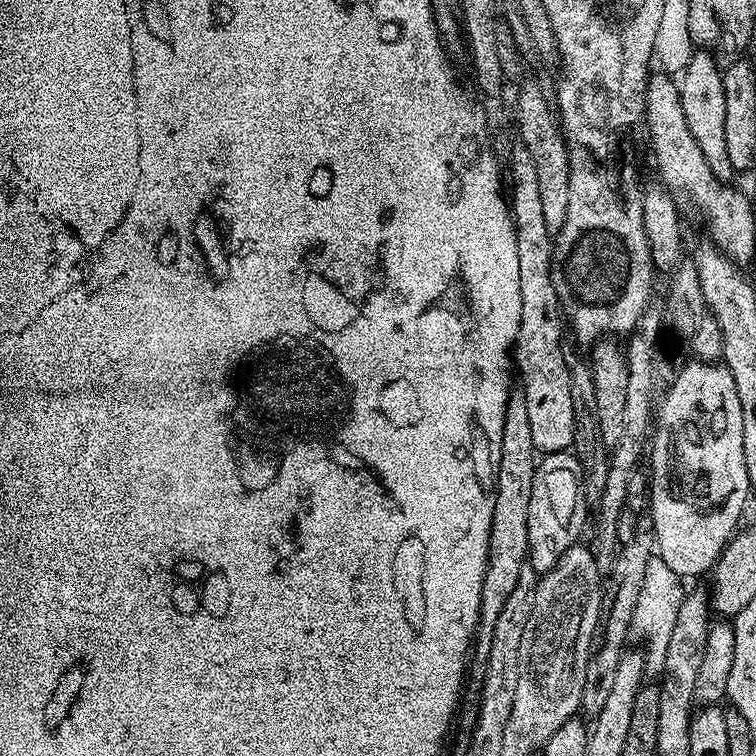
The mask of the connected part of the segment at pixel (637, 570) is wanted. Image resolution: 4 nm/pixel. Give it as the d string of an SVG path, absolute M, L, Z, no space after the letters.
M644 514L636 524L636 533L632 536L632 544L619 549L616 561L611 570L606 573L606 611L602 616L602 639L595 645L592 660L586 666L586 686L582 686L582 702L580 703L583 715L594 718L606 698L610 695L614 683L614 670L618 670L620 655L626 650L624 638L632 625L634 606L638 604L638 590L642 590L642 578L646 574L646 566L654 559L656 535L652 533L652 517Z

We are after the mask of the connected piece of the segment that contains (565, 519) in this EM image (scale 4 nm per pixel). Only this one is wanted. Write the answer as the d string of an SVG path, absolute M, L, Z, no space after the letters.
M571 451L549 452L537 463L534 474L534 490L530 490L530 514L528 515L528 558L527 563L538 574L543 574L551 570L581 539L580 535L585 535L584 519L590 516L590 505L584 499L584 481L580 471L580 460Z

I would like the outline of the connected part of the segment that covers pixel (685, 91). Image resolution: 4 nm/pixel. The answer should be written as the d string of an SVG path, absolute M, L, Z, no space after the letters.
M696 50L693 51L690 62L682 69L681 76L684 77L679 77L678 87L682 114L686 114L686 126L690 126L690 134L694 134L694 142L698 142L698 150L702 150L710 170L714 170L719 180L731 181L734 173L726 147L726 94L721 65L717 64L711 55Z

